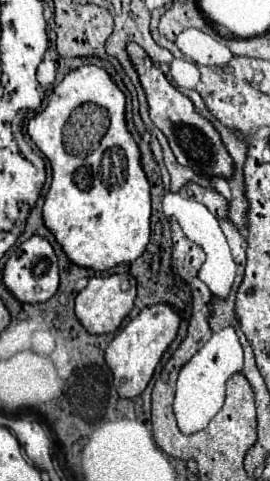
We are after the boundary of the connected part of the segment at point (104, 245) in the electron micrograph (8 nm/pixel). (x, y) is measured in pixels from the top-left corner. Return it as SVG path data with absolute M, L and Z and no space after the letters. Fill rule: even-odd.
M88 64L88 66L82 66L82 68L76 68L76 70L68 72L66 78L64 78L64 80L54 88L54 92L50 94L48 106L46 106L42 112L38 112L38 114L28 122L28 136L30 136L30 140L40 148L40 152L48 158L48 162L50 162L50 166L52 166L52 184L50 184L50 188L48 188L48 194L46 194L46 200L44 200L44 208L42 208L44 226L54 234L56 242L62 246L66 258L68 258L72 264L82 266L82 268L100 270L100 272L102 272L102 270L110 270L110 268L114 268L114 266L118 266L118 264L134 262L138 256L142 256L142 252L146 250L148 240L150 240L150 184L148 184L146 174L144 174L142 164L140 164L138 146L136 146L136 142L132 140L132 136L130 136L130 132L128 132L128 128L126 128L124 108L126 108L126 98L124 98L122 90L110 80L110 76L108 76L102 68ZM84 104L86 104L86 106L92 104L92 110L86 112L86 122L72 122L72 132L70 132L70 154L68 154L66 148L64 148L64 126L66 126L66 122L70 120L72 112L74 112L76 108L84 106Z

